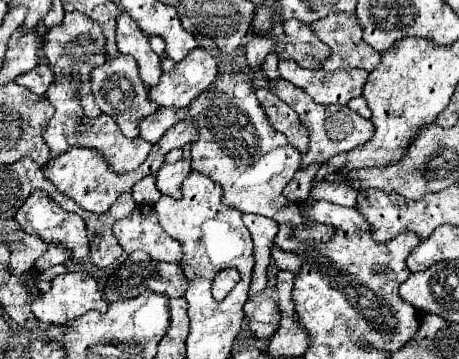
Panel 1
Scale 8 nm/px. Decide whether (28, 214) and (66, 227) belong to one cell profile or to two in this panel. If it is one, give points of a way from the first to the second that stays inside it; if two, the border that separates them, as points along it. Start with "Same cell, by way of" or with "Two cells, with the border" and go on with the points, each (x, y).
Same cell, by way of (48, 233)

